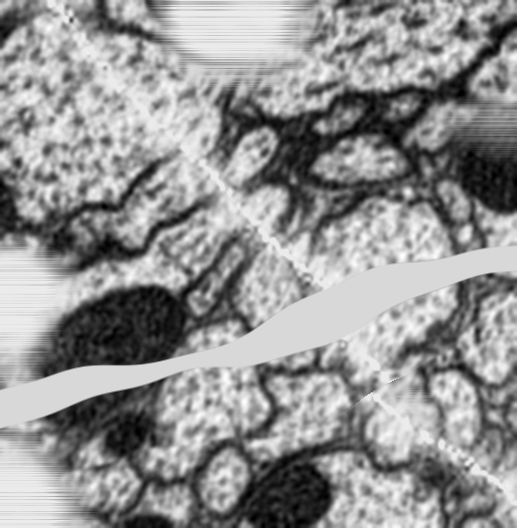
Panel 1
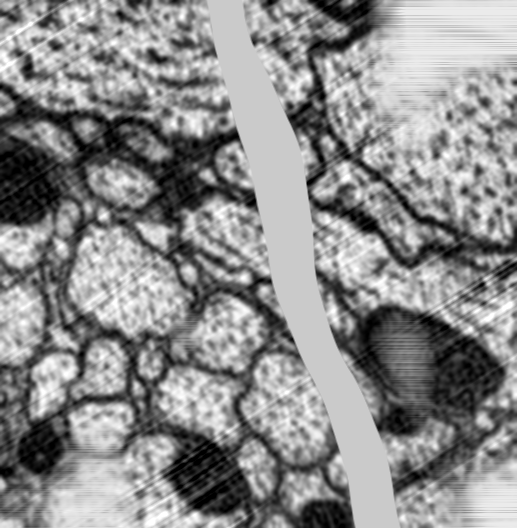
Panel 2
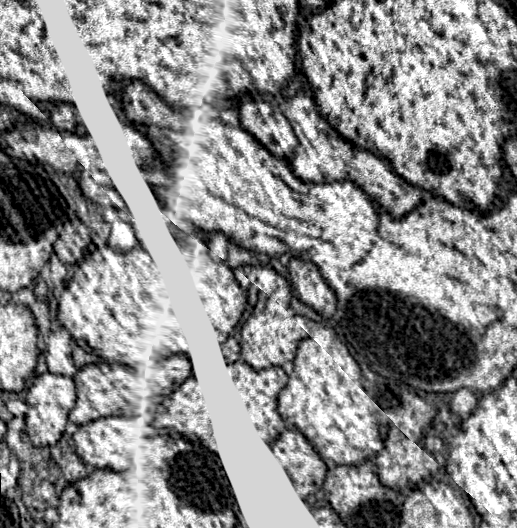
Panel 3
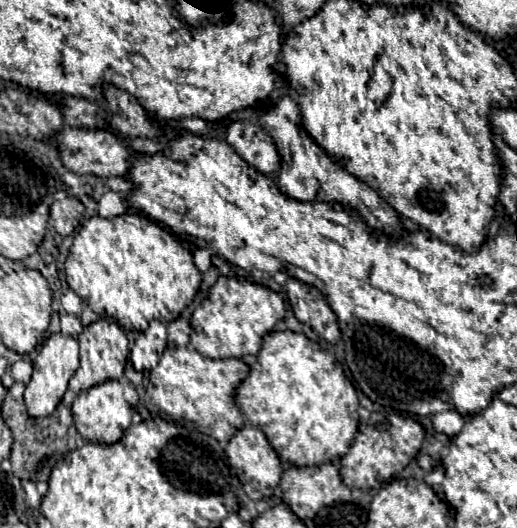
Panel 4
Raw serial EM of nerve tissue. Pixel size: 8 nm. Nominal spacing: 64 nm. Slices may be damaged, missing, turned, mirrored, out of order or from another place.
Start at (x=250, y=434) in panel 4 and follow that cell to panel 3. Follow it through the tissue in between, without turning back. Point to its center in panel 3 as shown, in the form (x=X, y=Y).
(x=295, y=459)

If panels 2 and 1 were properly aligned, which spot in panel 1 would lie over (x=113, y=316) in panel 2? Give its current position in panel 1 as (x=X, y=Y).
(x=411, y=329)

